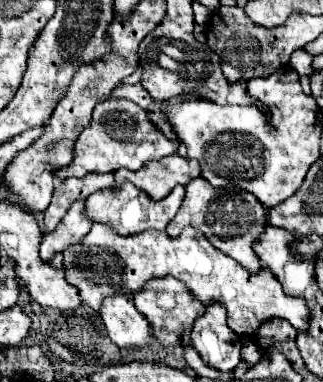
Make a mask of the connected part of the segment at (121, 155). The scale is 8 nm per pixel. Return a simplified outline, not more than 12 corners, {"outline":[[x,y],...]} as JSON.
{"outline":[[94,108],[56,178],[138,170],[178,150],[144,108]]}

